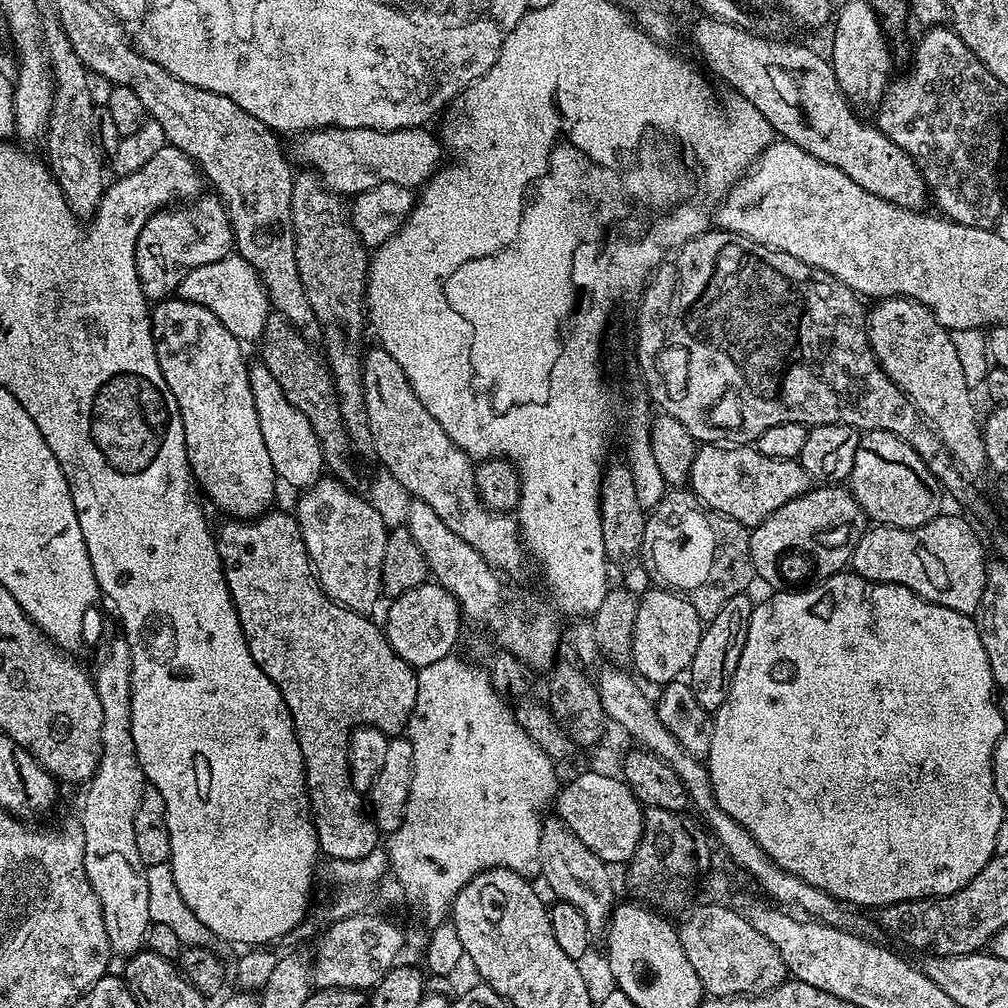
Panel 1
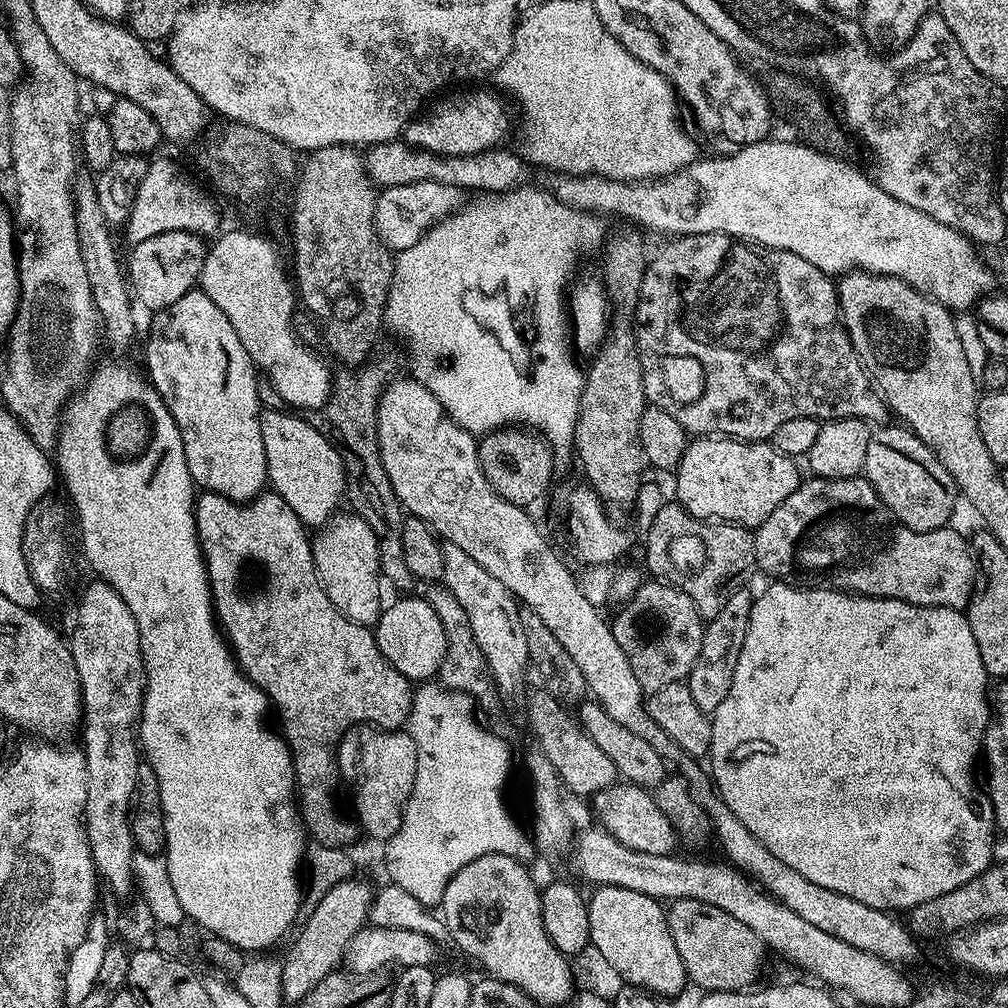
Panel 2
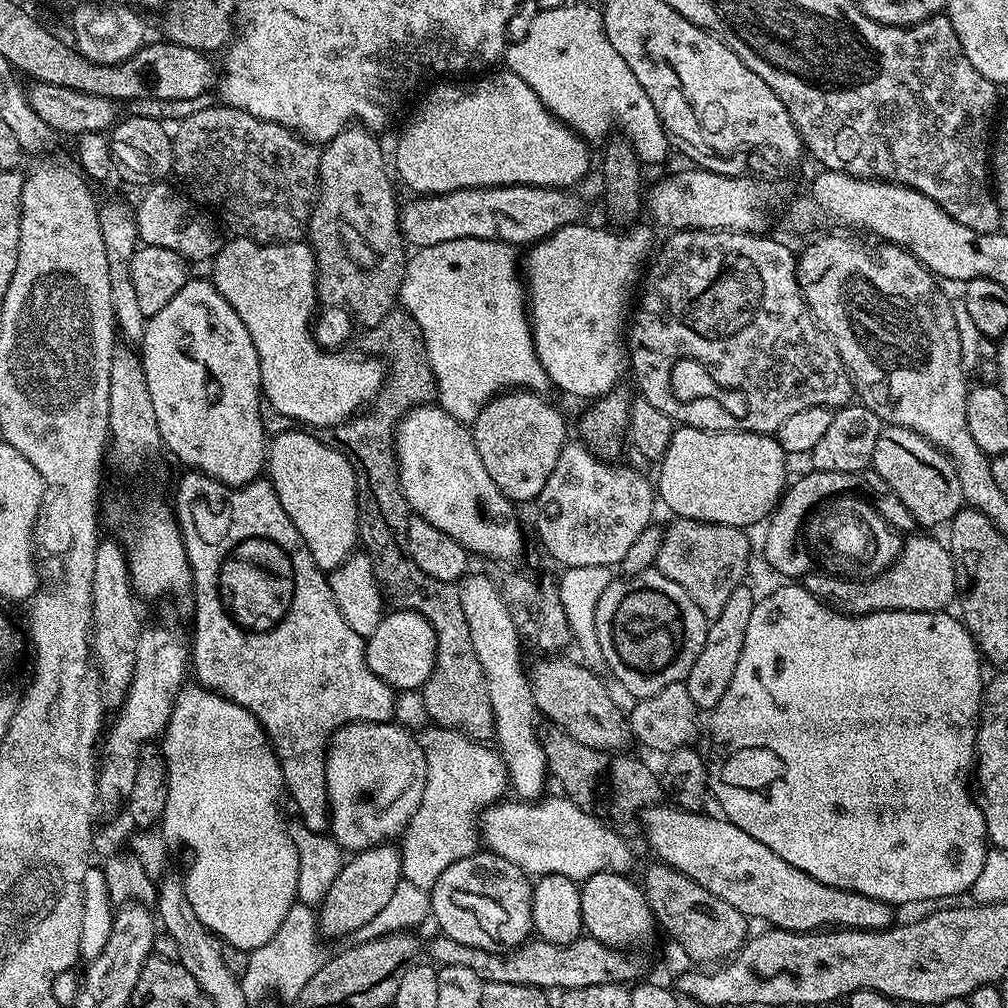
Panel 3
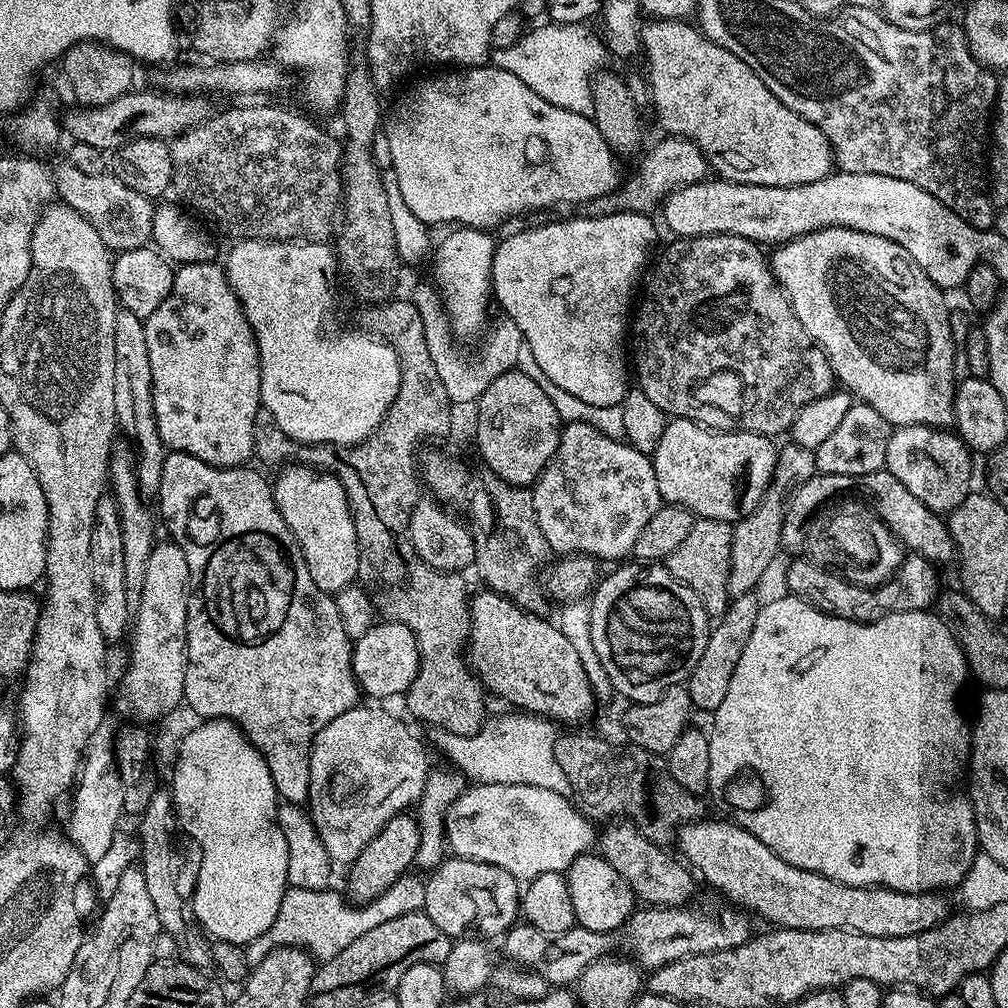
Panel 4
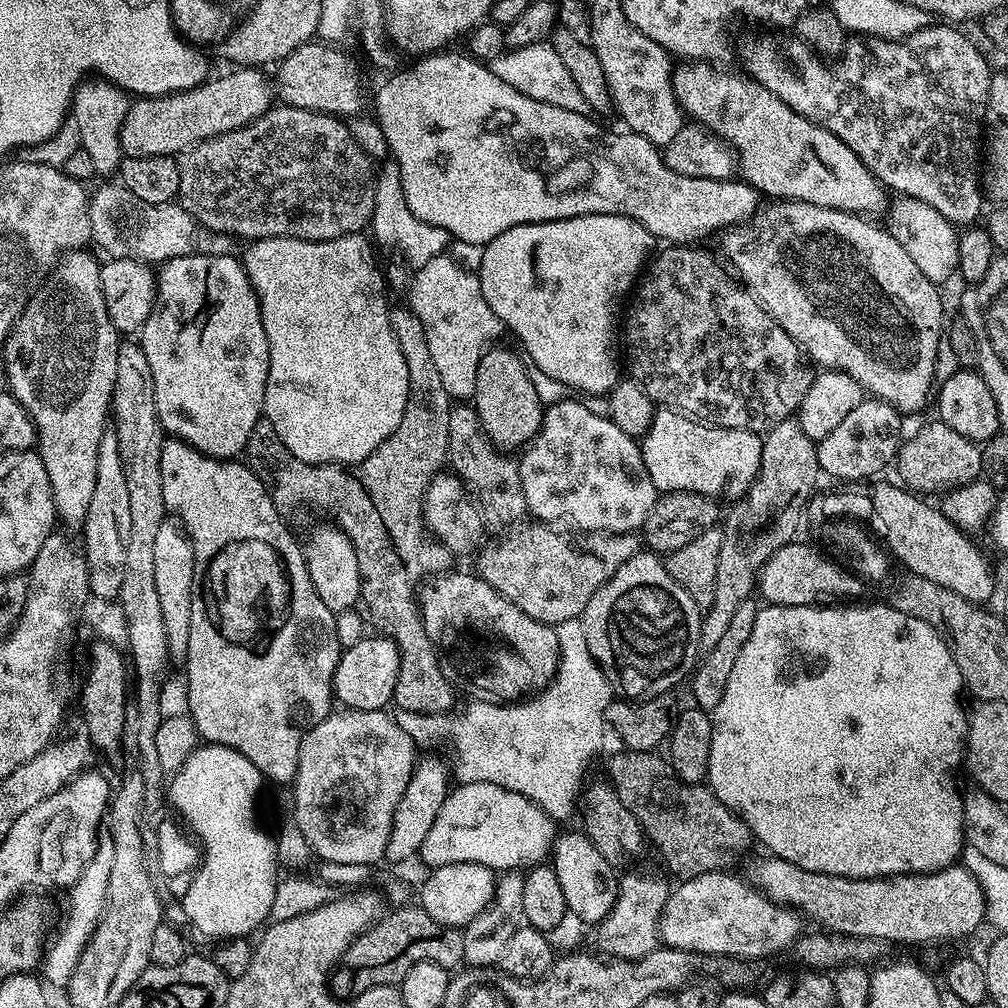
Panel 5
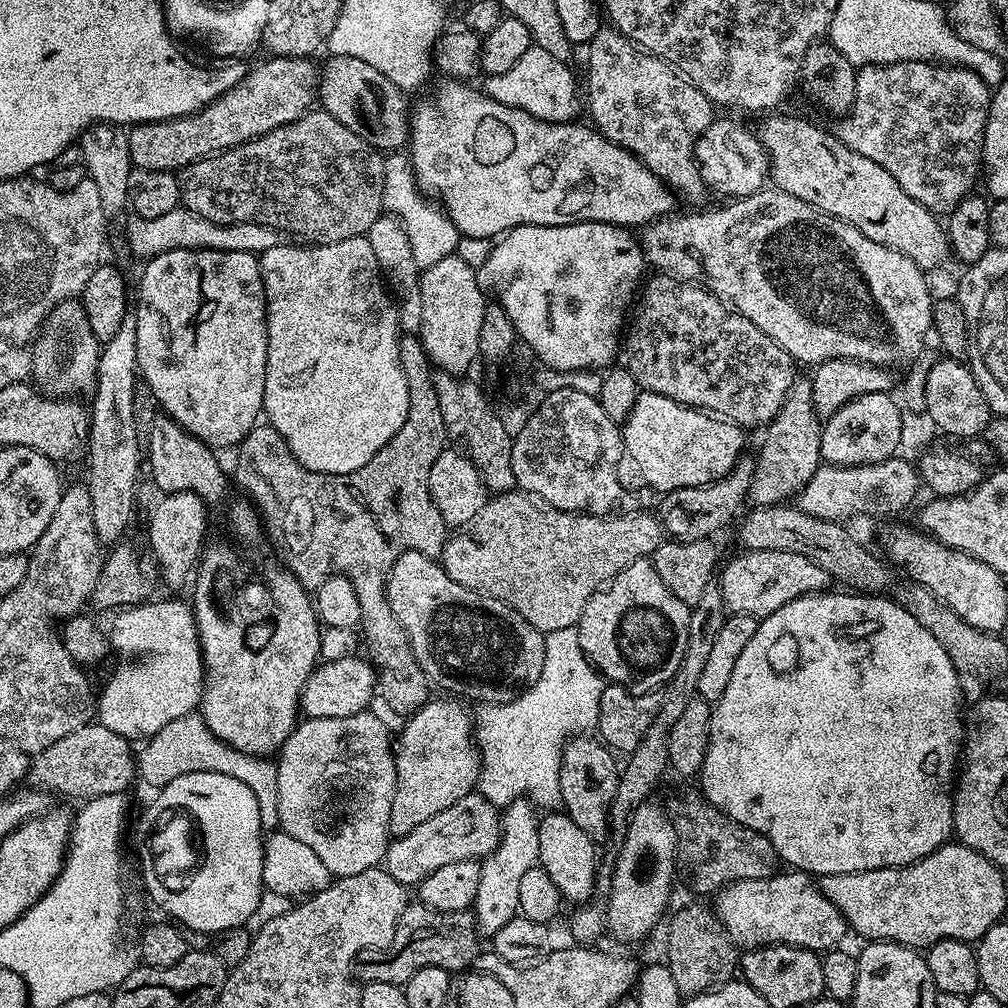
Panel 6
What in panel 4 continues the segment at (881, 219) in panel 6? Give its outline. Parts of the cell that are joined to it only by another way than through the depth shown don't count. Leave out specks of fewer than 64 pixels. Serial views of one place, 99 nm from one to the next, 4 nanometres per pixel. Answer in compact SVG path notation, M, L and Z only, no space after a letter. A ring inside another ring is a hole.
M649 19L647 23L640 29L640 46L642 49L642 57L648 63L648 88L652 91L652 104L656 107L656 116L660 119L663 130L670 136L681 136L690 142L694 142L694 146L698 146L698 150L702 150L702 154L708 160L708 168L721 180L730 180L734 184L757 184L758 186L802 186L808 182L818 182L822 178L831 176L834 171L834 161L832 159L832 147L826 138L826 134L822 134L822 130L818 126L814 126L810 122L806 122L806 118L802 118L794 110L790 110L782 101L776 97L772 91L766 86L766 82L762 82L762 78L758 78L758 74L754 74L754 70L750 70L750 66L746 66L746 62L742 62L742 58L734 58L734 54L730 54L730 50L726 50L722 46L718 46L710 38L706 38L699 27L693 26L691 23L681 20L658 20Z

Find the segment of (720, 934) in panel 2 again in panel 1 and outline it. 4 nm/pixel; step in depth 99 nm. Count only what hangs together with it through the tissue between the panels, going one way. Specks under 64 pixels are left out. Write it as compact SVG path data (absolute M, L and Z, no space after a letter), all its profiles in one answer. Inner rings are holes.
M724 902L700 904L679 925L682 950L694 966L694 974L702 982L705 993L712 998L738 996L765 996L779 984L785 983L788 967L782 962L782 954L744 917L743 911L727 908Z

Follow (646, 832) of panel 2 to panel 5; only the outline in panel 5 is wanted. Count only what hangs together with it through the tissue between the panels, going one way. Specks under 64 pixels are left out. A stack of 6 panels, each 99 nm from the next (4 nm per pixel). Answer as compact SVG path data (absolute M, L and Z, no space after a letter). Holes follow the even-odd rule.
M764 854L749 866L746 876L776 904L786 904L809 921L817 920L821 929L842 936L889 940L892 944L932 944L935 940L960 940L986 920L982 886L963 866L906 876L846 878L802 870L802 866Z

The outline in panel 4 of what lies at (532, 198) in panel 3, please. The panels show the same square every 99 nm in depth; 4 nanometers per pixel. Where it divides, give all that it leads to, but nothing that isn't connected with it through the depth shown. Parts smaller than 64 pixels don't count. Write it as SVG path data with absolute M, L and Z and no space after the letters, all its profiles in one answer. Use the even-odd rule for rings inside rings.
M665 135L644 157L633 174L632 178L621 183L620 187L602 198L594 198L590 203L583 205L582 212L585 216L605 216L615 212L630 212L647 214L653 213L653 209L671 192L686 185L701 183L708 174L708 160L690 142L681 136Z

